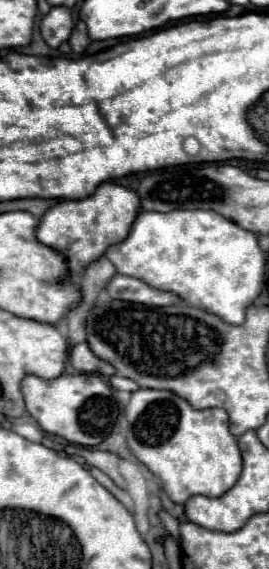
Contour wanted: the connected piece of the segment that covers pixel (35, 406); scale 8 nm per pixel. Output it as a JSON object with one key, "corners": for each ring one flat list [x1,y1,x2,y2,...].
{"corners":[[94,373,60,375,52,381,46,381,38,375,26,375,22,379,22,395,26,401,26,411,46,433,54,433,74,445,84,447,100,445,110,435,118,413,112,397,112,387]]}

